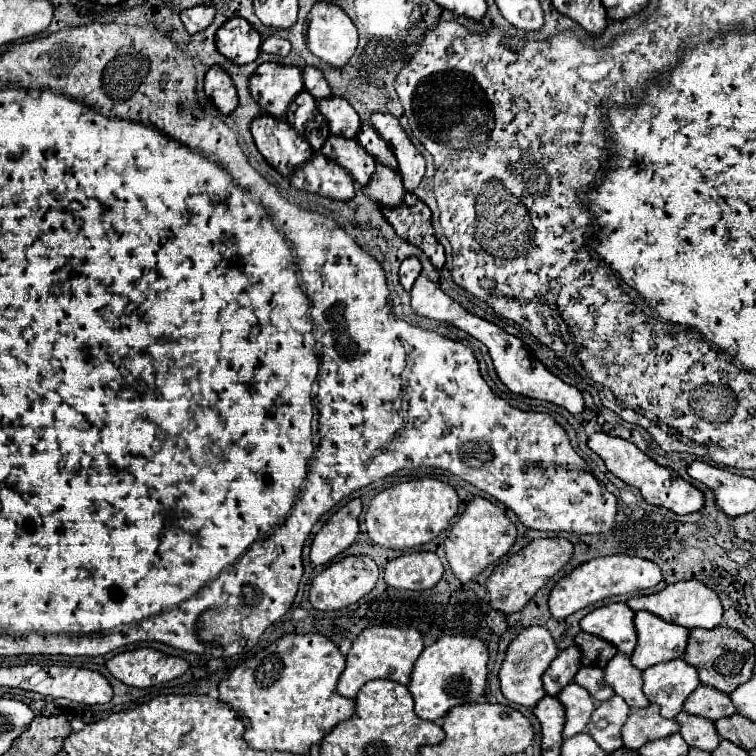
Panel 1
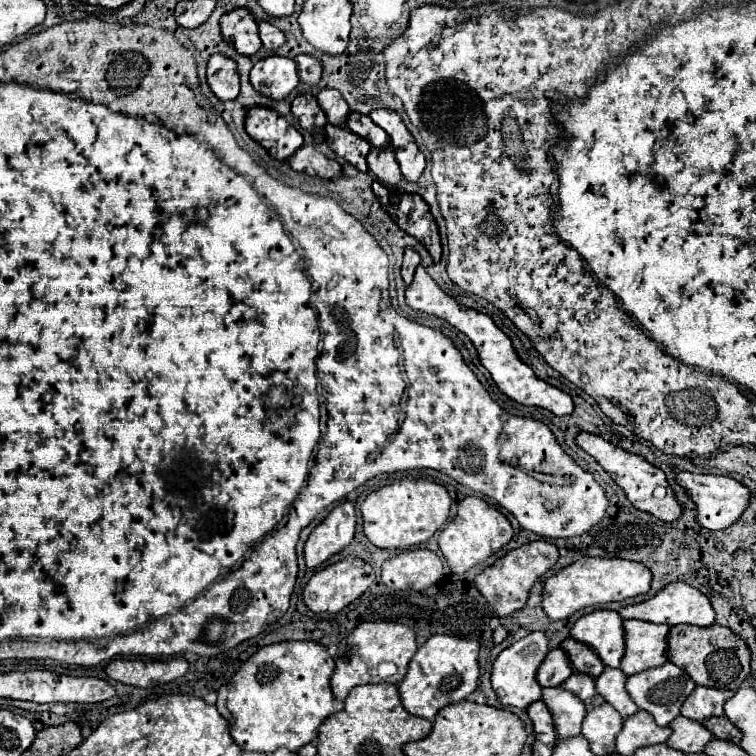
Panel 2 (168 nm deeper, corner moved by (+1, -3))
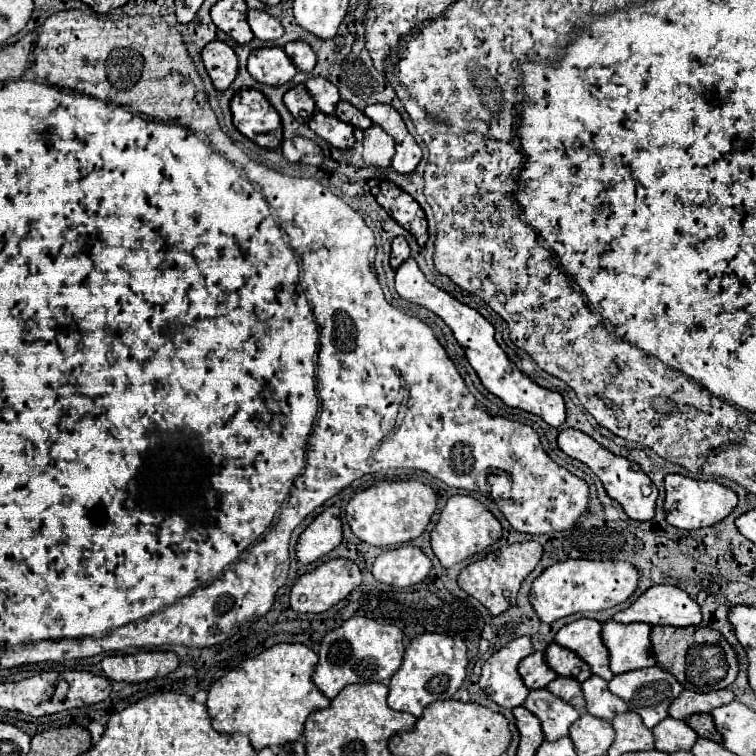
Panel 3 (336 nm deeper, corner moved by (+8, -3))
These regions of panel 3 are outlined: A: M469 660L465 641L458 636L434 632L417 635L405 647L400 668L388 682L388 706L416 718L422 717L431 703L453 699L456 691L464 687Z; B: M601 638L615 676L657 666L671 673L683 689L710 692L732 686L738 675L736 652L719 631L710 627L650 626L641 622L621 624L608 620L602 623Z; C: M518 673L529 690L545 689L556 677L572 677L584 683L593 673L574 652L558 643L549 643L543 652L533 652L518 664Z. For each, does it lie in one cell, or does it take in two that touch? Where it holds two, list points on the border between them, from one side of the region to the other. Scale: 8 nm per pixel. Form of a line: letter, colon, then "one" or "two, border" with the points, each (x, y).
A: one
B: two, border (652, 626), (649, 630), (649, 641), (656, 665)
C: two, border (543, 652), (545, 663), (558, 676)

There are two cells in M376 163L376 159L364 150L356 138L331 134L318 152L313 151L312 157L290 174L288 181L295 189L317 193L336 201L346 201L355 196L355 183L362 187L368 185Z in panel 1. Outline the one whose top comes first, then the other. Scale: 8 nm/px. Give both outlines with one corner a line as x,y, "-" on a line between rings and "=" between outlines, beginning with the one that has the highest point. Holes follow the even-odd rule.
331,134
319,150
320,155
327,156
330,160
337,162
352,175
355,183
367,186
375,172
376,159
368,154
356,138
=
313,151
312,157
298,166
288,181
295,189
317,193
336,201
346,201
355,196
352,175
337,162
320,155
319,151

